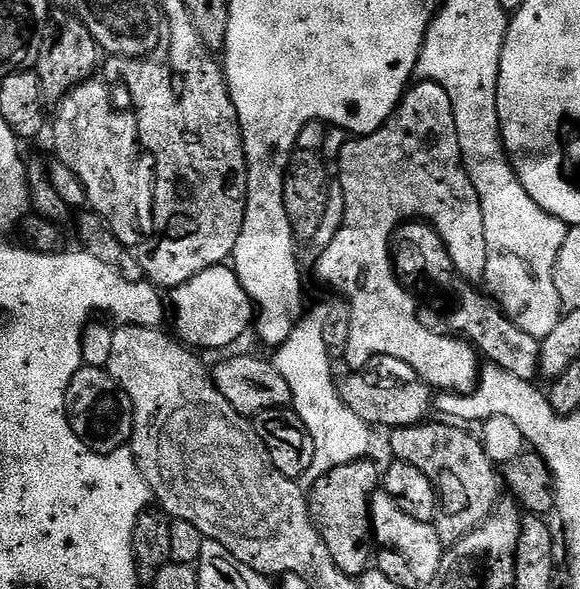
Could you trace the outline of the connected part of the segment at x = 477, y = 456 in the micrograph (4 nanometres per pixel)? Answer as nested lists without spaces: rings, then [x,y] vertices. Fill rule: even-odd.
[[[421,423],[419,425],[411,425],[405,429],[391,430],[388,445],[392,448],[392,457],[397,461],[405,461],[414,467],[418,467],[418,471],[422,471],[422,475],[426,475],[426,479],[430,479],[430,483],[434,483],[434,491],[438,499],[438,507],[436,508],[436,534],[445,546],[453,545],[458,539],[462,539],[471,529],[476,529],[483,523],[492,513],[492,508],[496,505],[498,498],[501,496],[502,481],[498,476],[497,466],[492,464],[490,458],[486,455],[484,444],[480,441],[479,436],[467,433],[467,428],[461,427],[456,423],[440,423],[444,425],[428,425],[429,423]]]

